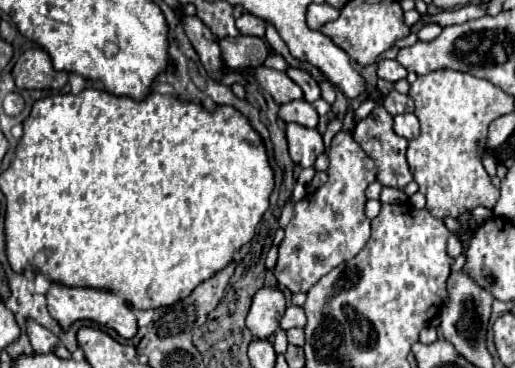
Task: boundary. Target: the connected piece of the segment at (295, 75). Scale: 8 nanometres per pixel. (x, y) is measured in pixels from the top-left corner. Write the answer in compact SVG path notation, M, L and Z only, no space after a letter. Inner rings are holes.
M288 68L286 74L302 88L304 98L306 98L308 102L314 102L314 100L320 98L320 86L316 84L316 80L314 80L310 74L306 74L306 72L300 70L300 68Z

